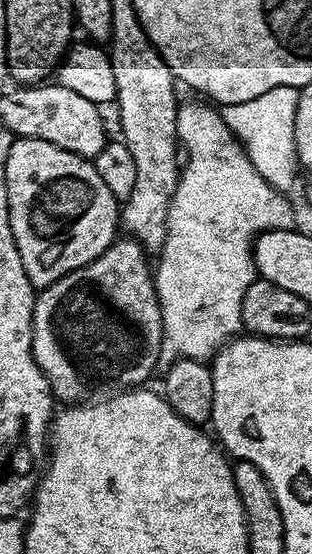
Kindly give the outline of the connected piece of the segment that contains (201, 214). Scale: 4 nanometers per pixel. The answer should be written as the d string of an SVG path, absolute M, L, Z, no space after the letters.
M182 101L177 108L177 140L178 143L183 144L184 149L185 146L189 149L189 159L186 162L184 159L183 162L181 179L177 182L175 196L171 200L171 208L167 216L167 240L165 246L159 251L158 258L161 259L155 262L157 299L161 305L161 315L163 316L160 365L165 368L172 366L174 362L181 358L190 358L196 362L205 362L212 359L213 355L242 329L243 292L247 292L247 288L253 283L253 279L258 277L257 266L253 263L253 243L257 241L257 235L263 234L267 230L287 230L294 225L294 203L275 188L271 188L271 184L267 184L267 180L263 180L263 176L259 176L259 172L255 172L255 164L251 164L251 160L245 154L245 149L237 141L237 137L231 132L231 128L227 128L220 109L214 108L208 101L197 101L201 102Z

